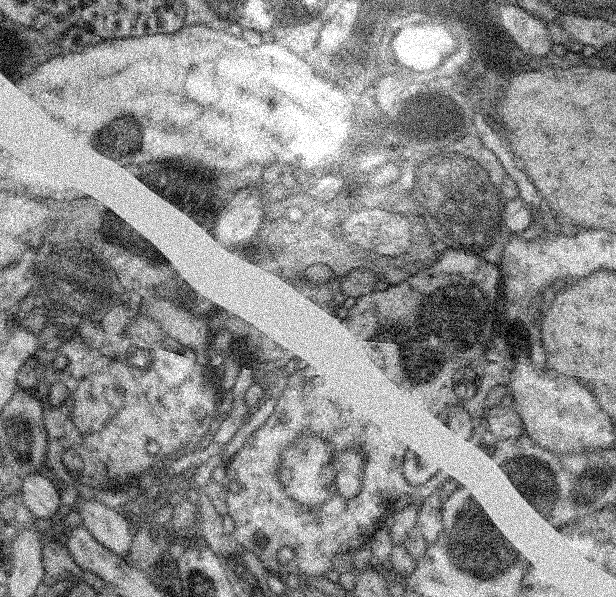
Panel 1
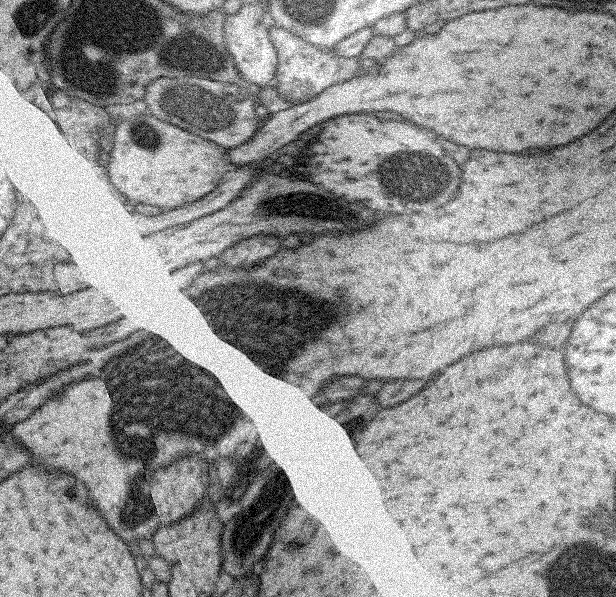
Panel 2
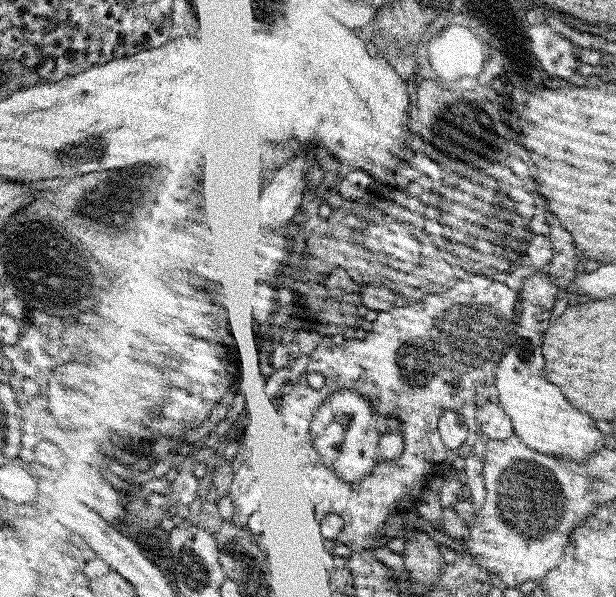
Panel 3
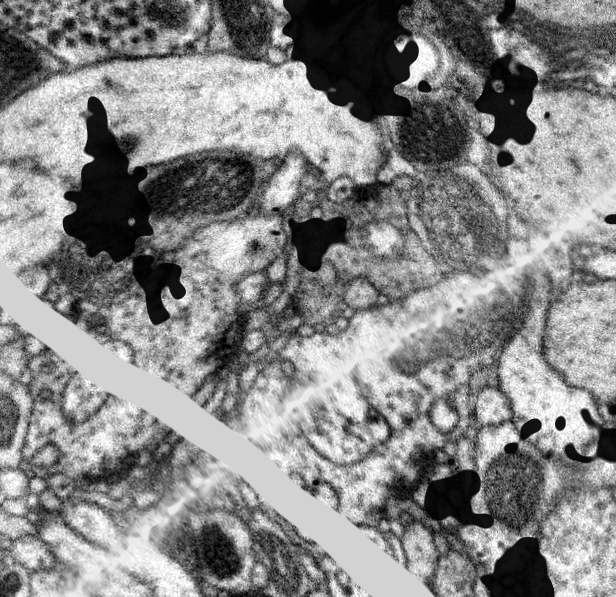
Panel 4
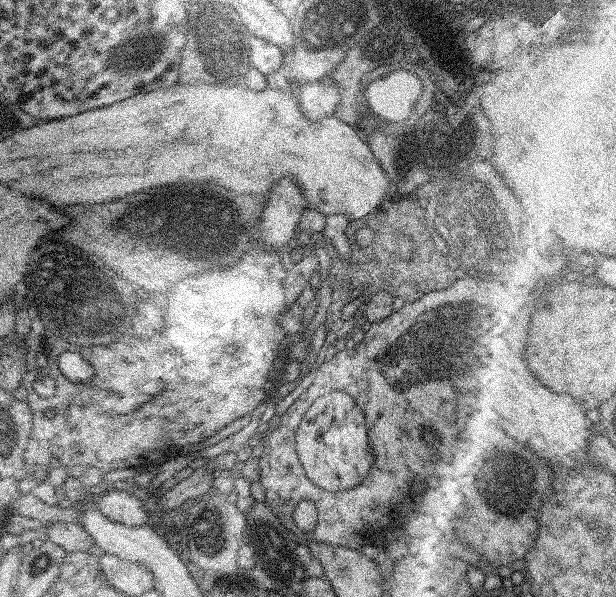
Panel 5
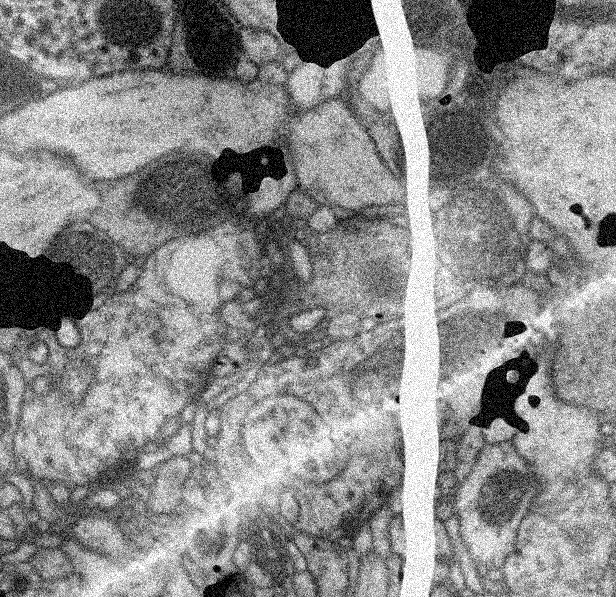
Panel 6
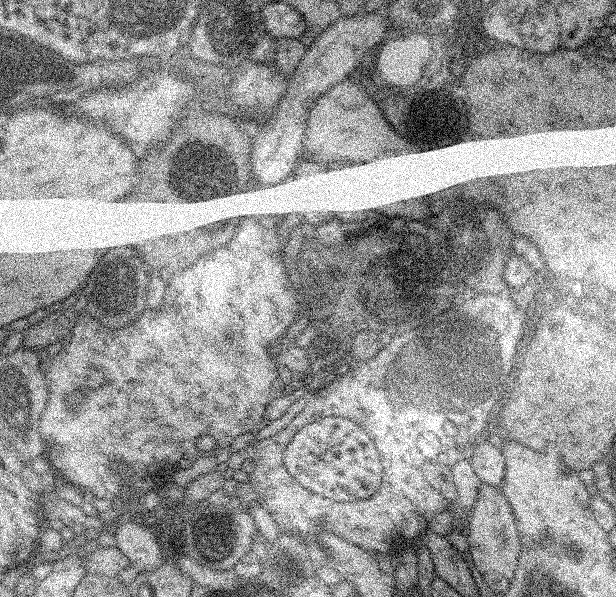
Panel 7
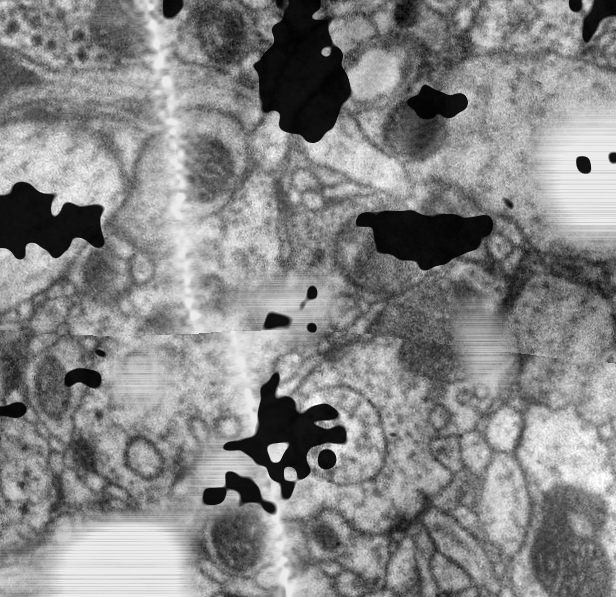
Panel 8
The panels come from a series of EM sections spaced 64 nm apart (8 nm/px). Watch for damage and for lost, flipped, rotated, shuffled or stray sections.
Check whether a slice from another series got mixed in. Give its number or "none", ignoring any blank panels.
2

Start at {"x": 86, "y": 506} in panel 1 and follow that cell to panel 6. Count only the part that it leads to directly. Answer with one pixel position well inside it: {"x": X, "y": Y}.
{"x": 100, "y": 535}

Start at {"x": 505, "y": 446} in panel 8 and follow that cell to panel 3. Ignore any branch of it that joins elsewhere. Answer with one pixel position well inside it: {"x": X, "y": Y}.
{"x": 495, "y": 423}

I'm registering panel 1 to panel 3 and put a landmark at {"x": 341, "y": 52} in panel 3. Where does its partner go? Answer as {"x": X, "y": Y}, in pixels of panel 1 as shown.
{"x": 289, "y": 78}

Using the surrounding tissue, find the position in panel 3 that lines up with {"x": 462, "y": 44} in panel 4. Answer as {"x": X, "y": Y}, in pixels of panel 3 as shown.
{"x": 503, "y": 42}

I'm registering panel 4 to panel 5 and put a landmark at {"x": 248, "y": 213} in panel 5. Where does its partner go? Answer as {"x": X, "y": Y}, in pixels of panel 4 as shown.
{"x": 264, "y": 170}

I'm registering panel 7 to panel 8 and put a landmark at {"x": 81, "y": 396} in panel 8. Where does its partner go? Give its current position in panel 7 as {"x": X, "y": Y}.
{"x": 42, "y": 403}

